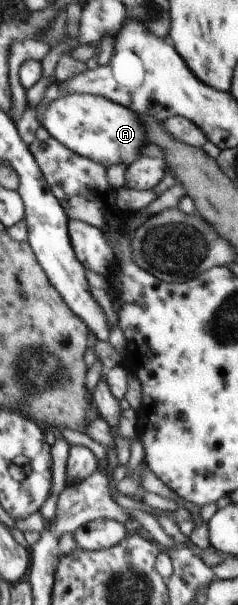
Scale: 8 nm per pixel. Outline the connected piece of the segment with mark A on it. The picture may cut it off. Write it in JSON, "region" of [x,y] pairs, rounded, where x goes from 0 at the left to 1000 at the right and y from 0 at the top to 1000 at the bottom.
{"region":[[[294,154],[282,159],[252,160],[223,167],[189,182],[176,205],[218,226],[252,231],[290,245],[315,246],[315,251],[441,271],[450,278],[500,271],[525,271],[534,276],[576,268],[601,258],[601,245],[626,240],[613,205],[597,195],[563,185],[462,162],[391,154]]]}

